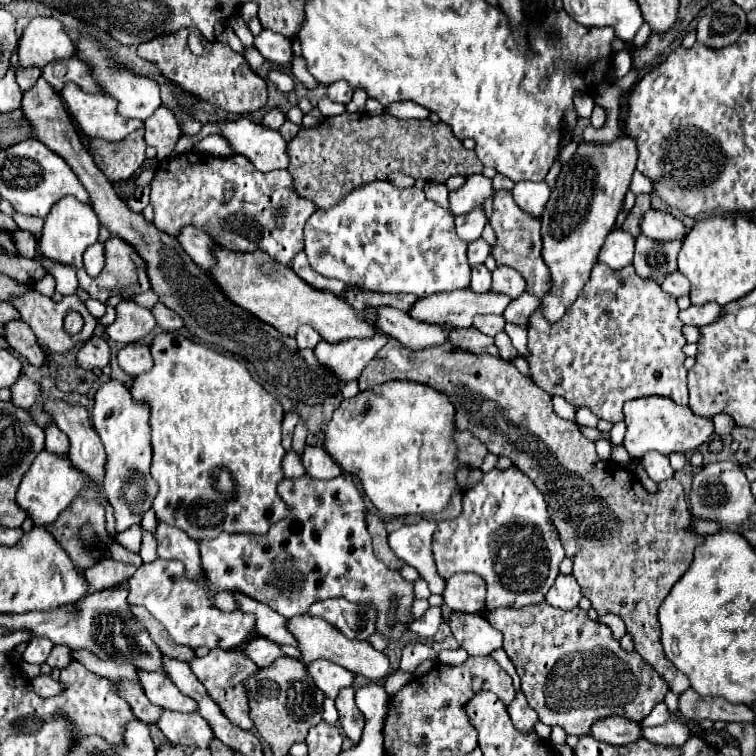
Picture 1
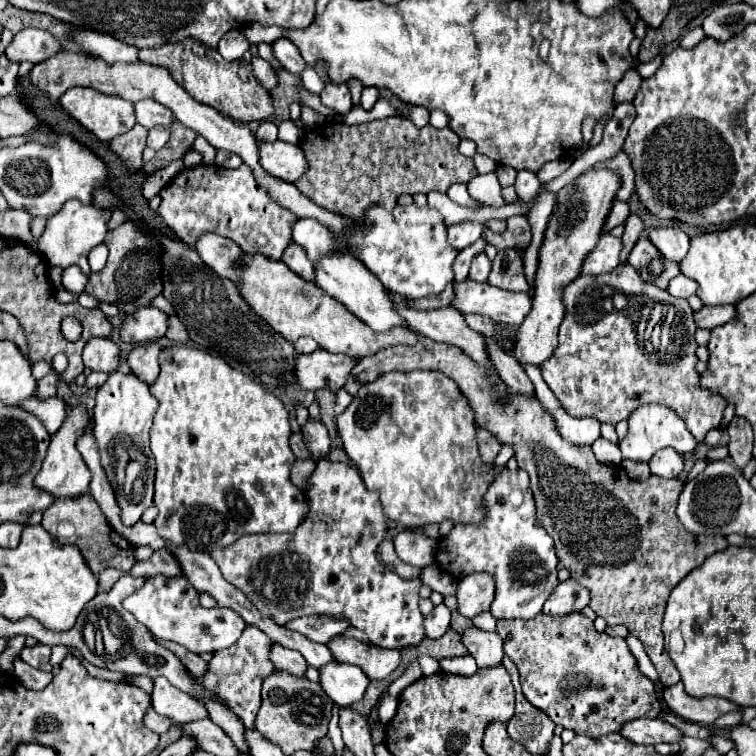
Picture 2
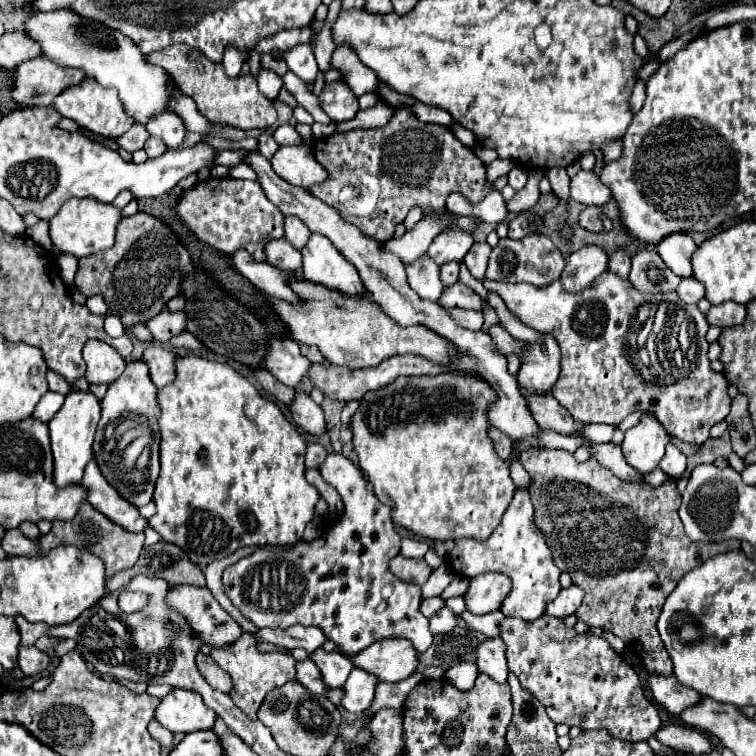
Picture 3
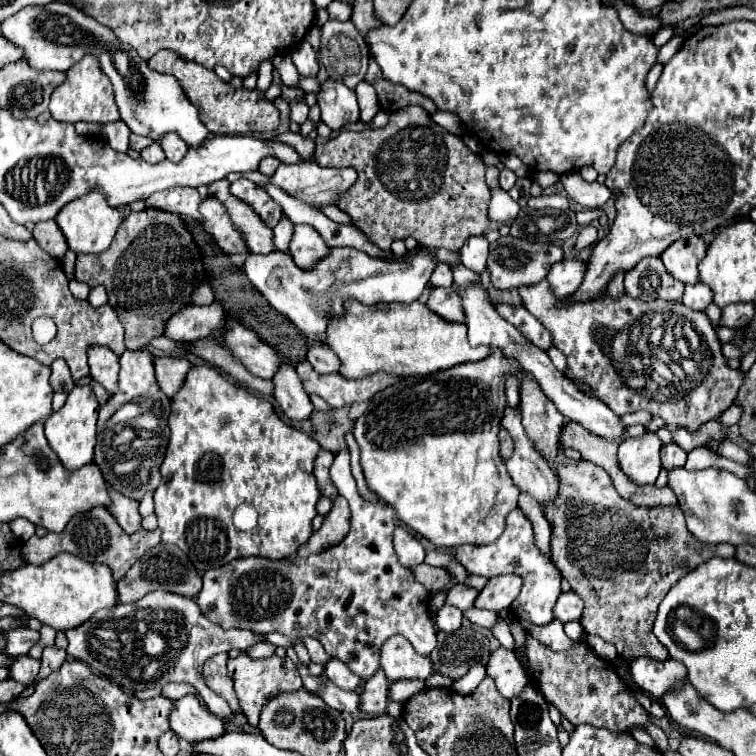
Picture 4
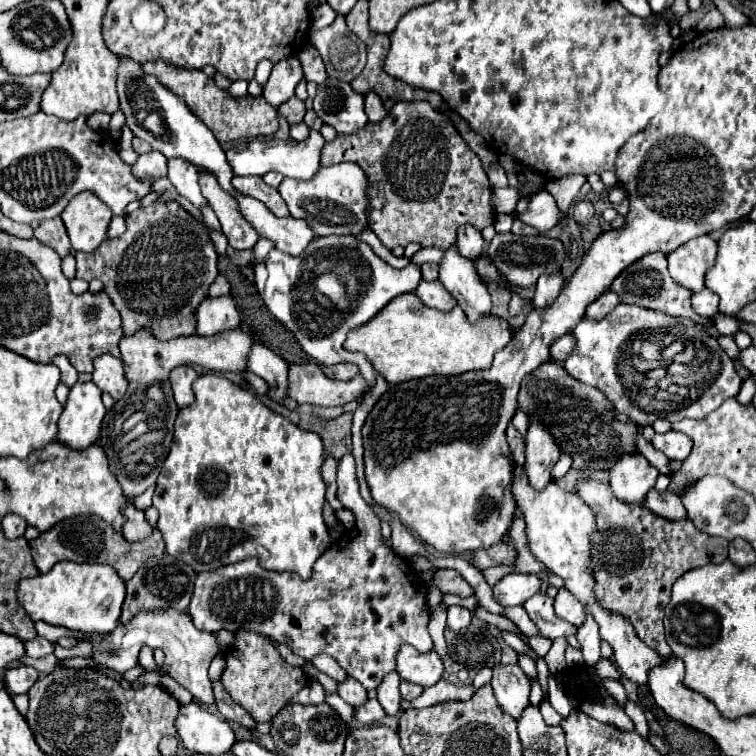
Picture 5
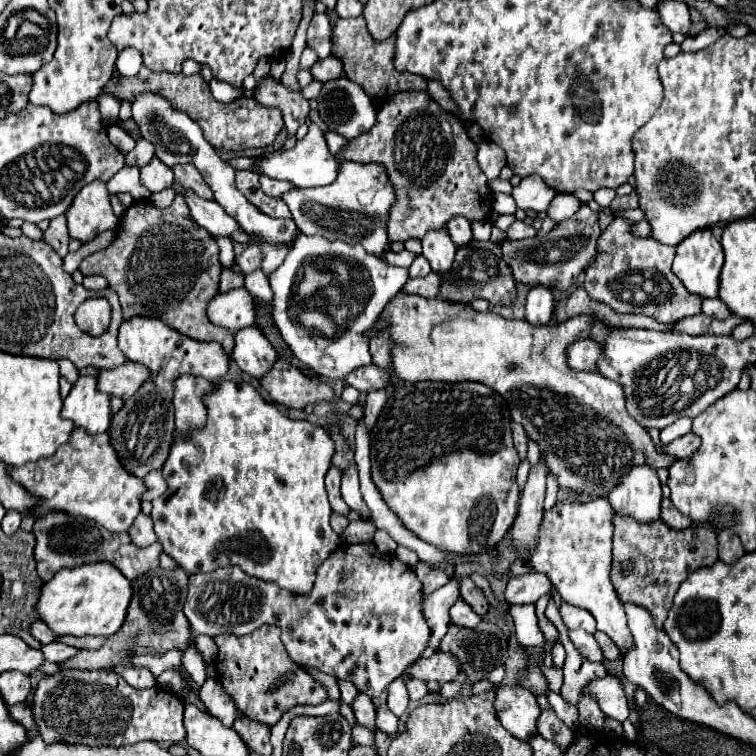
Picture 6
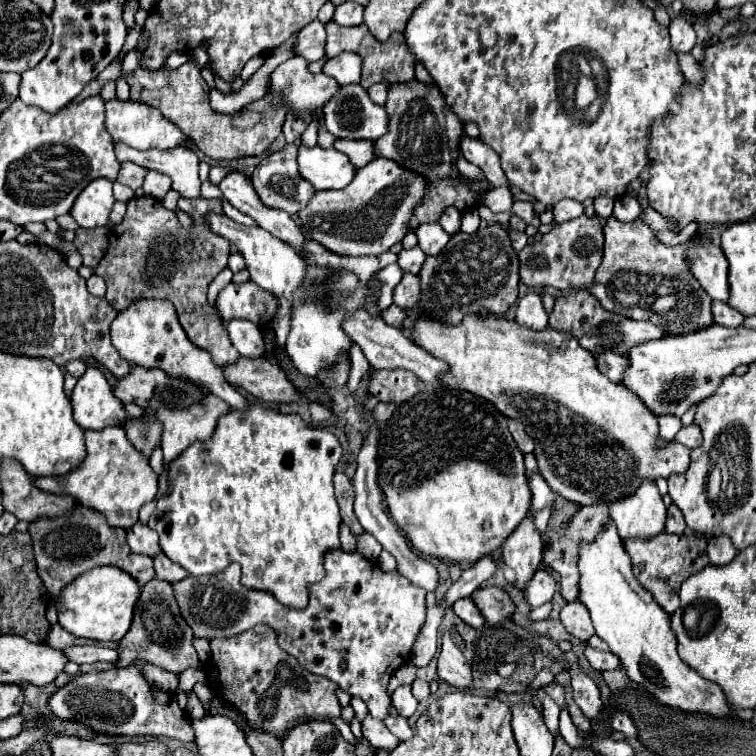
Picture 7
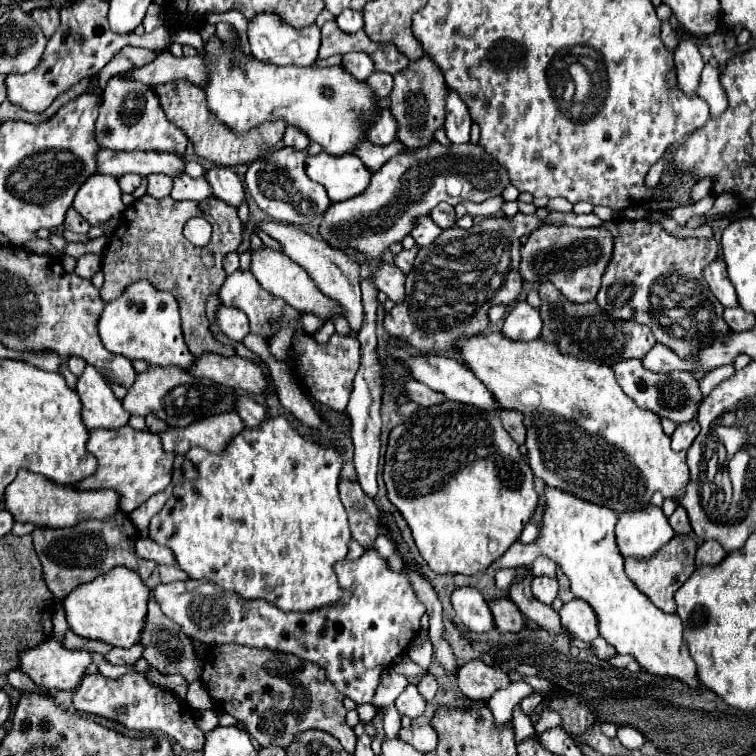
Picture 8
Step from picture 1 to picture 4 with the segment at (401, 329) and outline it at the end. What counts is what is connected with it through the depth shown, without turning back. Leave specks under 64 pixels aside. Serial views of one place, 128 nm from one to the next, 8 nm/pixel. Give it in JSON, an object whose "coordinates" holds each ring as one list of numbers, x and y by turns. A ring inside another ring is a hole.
{"coordinates":[[298,224,294,230,294,238,290,242,290,254,298,268,312,270,316,262,328,256,328,244,312,226]]}

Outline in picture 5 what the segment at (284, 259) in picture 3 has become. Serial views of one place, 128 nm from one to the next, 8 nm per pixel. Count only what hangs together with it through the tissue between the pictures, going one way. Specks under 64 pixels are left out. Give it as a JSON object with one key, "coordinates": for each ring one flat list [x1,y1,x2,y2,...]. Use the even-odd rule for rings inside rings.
{"coordinates":[[202,174,198,184,202,188,202,196,214,208,230,246,236,250,250,250,252,244,256,244,258,236,252,224,248,224,244,216,240,216,240,206,236,206,236,200,232,200,232,196,228,196,228,192,224,192,220,184,216,184,216,178,210,174]]}

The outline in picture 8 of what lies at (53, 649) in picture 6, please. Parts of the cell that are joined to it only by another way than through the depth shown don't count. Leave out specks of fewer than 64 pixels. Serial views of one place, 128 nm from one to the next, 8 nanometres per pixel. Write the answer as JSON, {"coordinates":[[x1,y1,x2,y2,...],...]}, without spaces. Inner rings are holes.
{"coordinates":[[138,644,132,648,112,648,108,654,104,654,104,660,110,664,134,664,142,658,142,650]]}

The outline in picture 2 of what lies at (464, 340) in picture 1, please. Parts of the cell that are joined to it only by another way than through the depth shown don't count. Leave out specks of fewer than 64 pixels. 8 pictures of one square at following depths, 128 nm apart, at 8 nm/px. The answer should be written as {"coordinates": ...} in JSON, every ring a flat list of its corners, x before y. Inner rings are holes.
{"coordinates":[[486,338,486,348,488,348,488,358,492,360,492,366,496,368,498,376,504,380,504,384,508,386,510,392,518,392,518,394,534,392,534,384,530,382,530,378,526,376,526,372,522,370,522,366,518,364,518,360,512,354,504,352,490,338]]}

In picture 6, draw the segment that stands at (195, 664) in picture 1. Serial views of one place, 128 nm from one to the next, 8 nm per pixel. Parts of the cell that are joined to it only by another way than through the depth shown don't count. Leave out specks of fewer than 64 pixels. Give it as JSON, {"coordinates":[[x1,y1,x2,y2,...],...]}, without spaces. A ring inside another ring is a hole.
{"coordinates":[[262,626,246,636,222,634,216,636,216,644,220,650,216,658,218,678,236,708,248,718,274,726,290,708,326,700,326,690,304,668,290,660,280,640,280,628]]}

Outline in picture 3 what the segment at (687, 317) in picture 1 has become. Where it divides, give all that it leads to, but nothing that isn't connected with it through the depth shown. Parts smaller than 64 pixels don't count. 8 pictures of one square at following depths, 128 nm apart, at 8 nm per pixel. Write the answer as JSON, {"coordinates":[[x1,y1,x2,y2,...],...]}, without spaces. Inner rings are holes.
{"coordinates":[[724,302,724,304,710,306,710,310,706,312,708,324,718,326,718,328,738,326,744,322,744,318,746,318,746,306,736,304,736,302]]}

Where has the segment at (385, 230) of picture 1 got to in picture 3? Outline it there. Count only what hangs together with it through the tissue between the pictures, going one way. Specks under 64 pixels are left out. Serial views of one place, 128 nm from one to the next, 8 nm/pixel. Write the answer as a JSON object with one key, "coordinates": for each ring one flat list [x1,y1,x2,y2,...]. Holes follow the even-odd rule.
{"coordinates":[[286,216,284,222,284,230,286,230,286,240,294,246,294,248,304,248,304,244,308,244,308,236,312,234,308,230,308,226,304,222,300,222,296,216],[428,254,418,256,414,262,406,264,408,284,410,288,426,300,438,300,442,294,442,280,440,280,440,266,430,260]]}

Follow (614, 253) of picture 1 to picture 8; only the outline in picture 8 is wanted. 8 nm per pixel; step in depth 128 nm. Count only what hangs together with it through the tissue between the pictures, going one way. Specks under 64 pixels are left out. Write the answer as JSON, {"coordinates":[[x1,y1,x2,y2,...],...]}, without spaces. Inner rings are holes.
{"coordinates":[[518,302,512,312,506,316,502,332,512,340,536,340,542,330,542,318,536,308,528,302]]}

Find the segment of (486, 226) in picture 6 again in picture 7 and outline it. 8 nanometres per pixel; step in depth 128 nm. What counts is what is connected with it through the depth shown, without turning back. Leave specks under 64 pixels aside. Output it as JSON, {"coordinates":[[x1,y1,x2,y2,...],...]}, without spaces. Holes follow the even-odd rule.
{"coordinates":[[470,208,462,214,462,230,464,232,476,232,480,228,480,216,476,208]]}

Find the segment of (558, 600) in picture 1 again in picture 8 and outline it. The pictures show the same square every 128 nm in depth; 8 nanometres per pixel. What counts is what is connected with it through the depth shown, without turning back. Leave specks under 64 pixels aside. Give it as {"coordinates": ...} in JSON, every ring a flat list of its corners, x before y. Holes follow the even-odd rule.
{"coordinates":[[570,600,562,606,560,622,564,624,564,630,582,642,592,642,598,636,598,620,590,604,584,600]]}

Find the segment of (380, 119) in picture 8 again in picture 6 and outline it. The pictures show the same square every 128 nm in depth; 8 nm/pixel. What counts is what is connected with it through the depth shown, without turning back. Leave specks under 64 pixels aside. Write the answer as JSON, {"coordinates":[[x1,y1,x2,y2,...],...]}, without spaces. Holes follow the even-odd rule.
{"coordinates":[[346,76,322,84,318,112,330,130,348,140,368,132,376,122,376,108,372,106,372,100]]}

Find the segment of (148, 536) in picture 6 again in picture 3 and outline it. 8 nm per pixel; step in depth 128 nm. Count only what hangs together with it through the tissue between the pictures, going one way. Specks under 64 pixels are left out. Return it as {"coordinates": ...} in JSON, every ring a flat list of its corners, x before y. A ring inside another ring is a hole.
{"coordinates":[[92,458,86,466,82,486,88,490,88,502,100,510,104,516,110,516,114,524,120,524,128,532,144,532,148,520,140,516,138,508,126,502,102,476,96,460]]}

